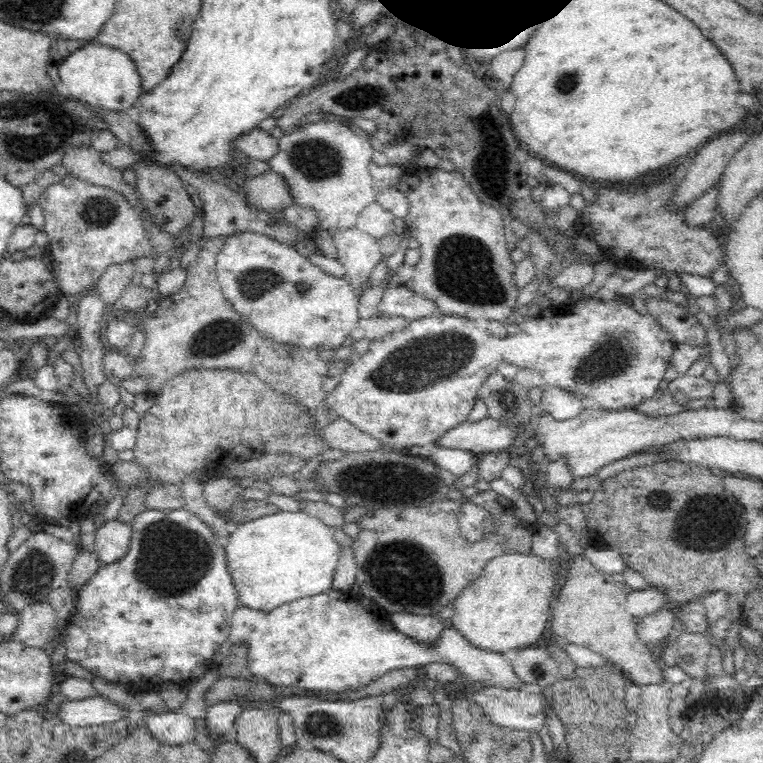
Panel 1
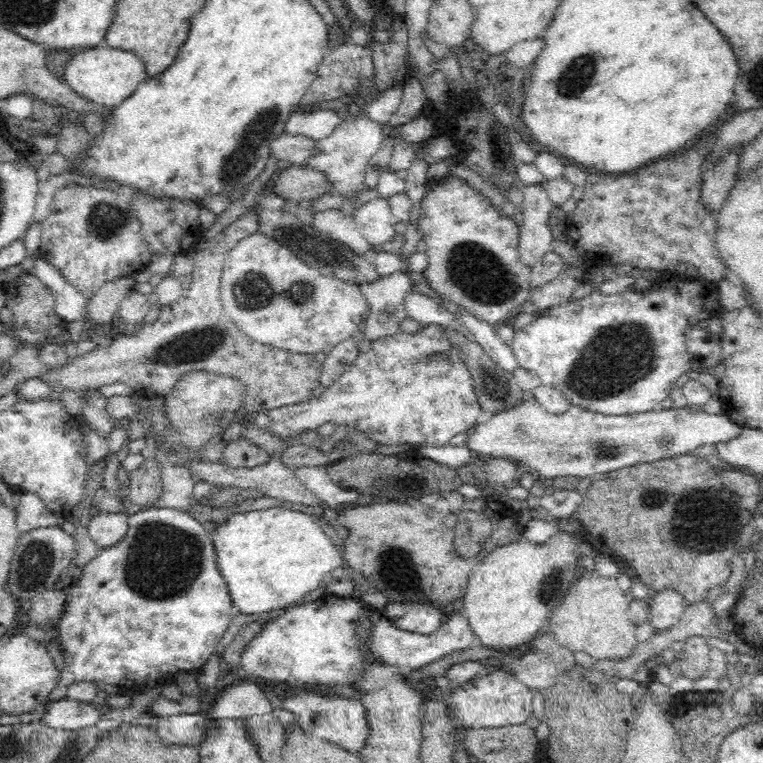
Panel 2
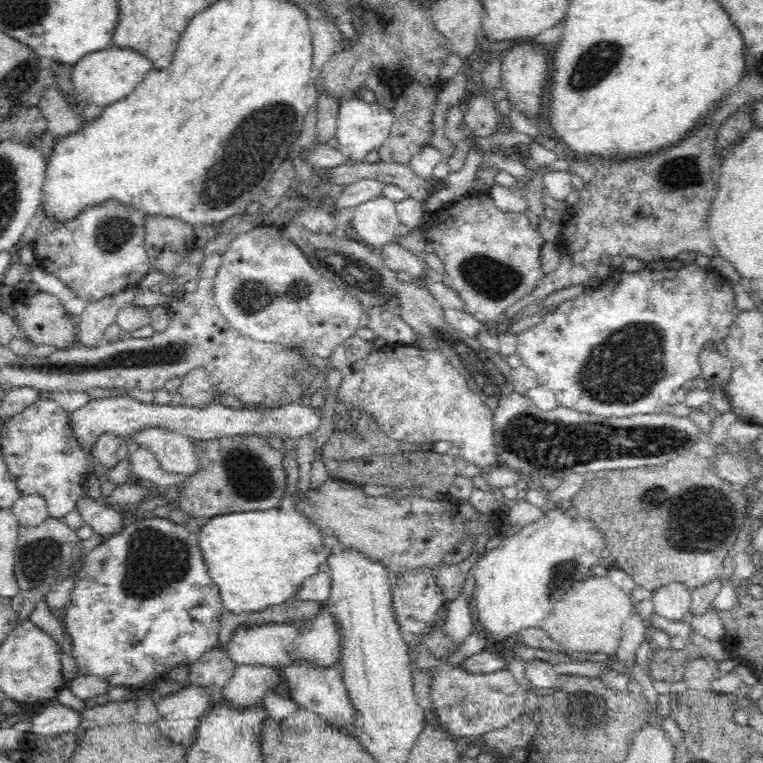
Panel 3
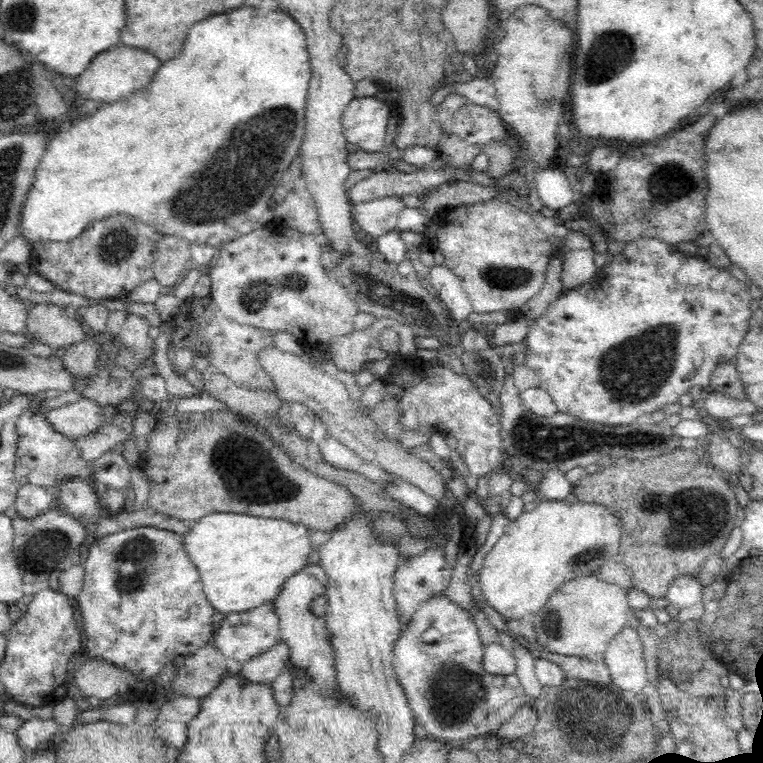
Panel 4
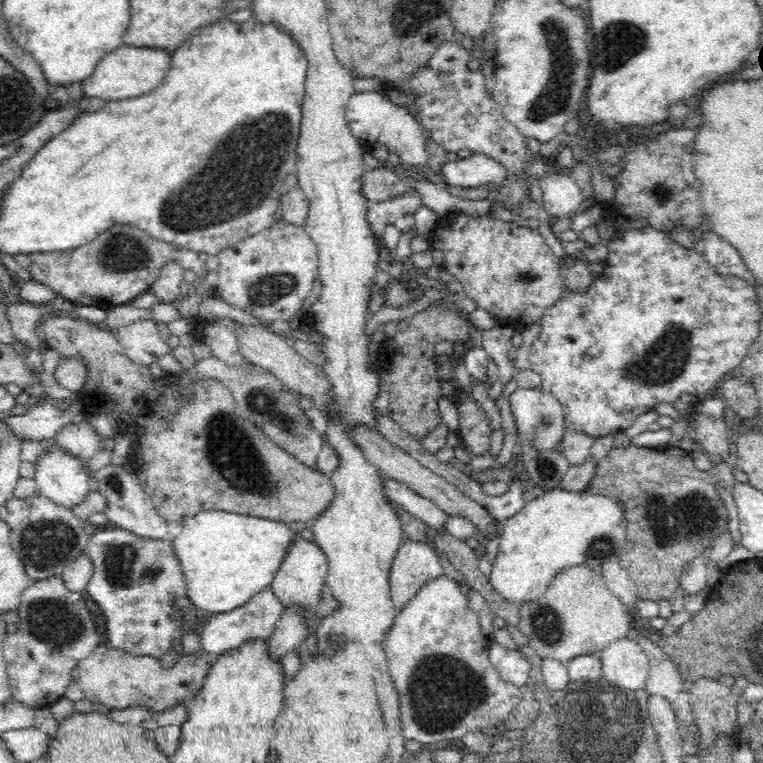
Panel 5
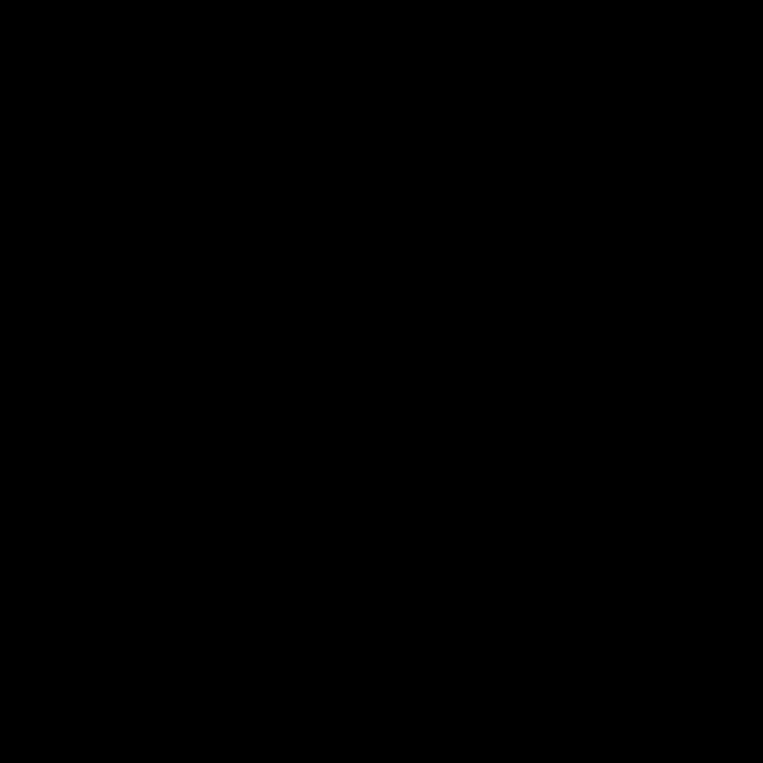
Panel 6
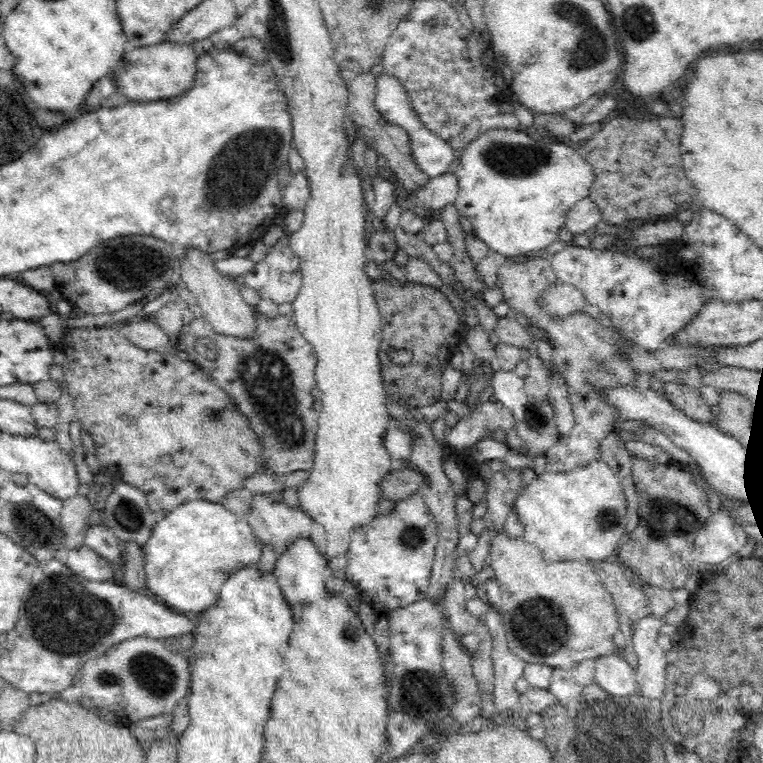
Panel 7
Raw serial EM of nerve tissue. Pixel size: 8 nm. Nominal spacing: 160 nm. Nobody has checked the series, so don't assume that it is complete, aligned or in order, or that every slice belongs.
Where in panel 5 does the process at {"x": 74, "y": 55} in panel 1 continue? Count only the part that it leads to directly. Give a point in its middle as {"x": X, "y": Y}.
{"x": 128, "y": 72}

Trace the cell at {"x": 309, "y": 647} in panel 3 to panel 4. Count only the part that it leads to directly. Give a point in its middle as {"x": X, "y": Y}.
{"x": 243, "y": 637}

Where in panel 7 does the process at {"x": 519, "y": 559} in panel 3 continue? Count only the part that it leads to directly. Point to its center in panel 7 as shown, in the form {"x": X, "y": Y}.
{"x": 577, "y": 516}

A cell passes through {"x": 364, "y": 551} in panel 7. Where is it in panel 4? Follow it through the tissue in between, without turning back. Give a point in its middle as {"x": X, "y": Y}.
{"x": 426, "y": 577}

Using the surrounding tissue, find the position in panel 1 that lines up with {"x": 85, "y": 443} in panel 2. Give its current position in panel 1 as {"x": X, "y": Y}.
{"x": 85, "y": 443}

